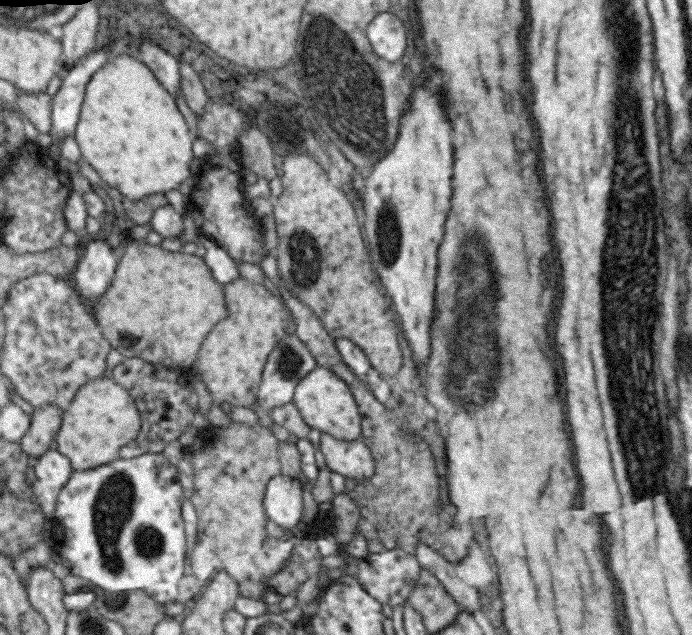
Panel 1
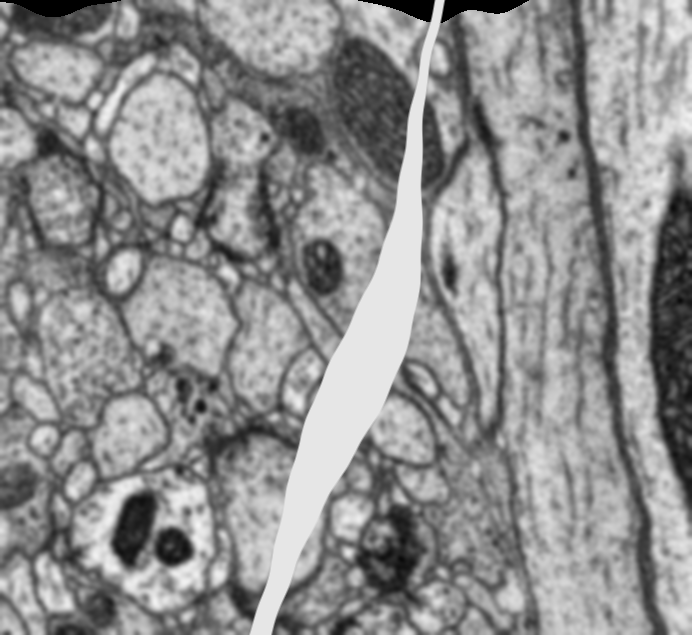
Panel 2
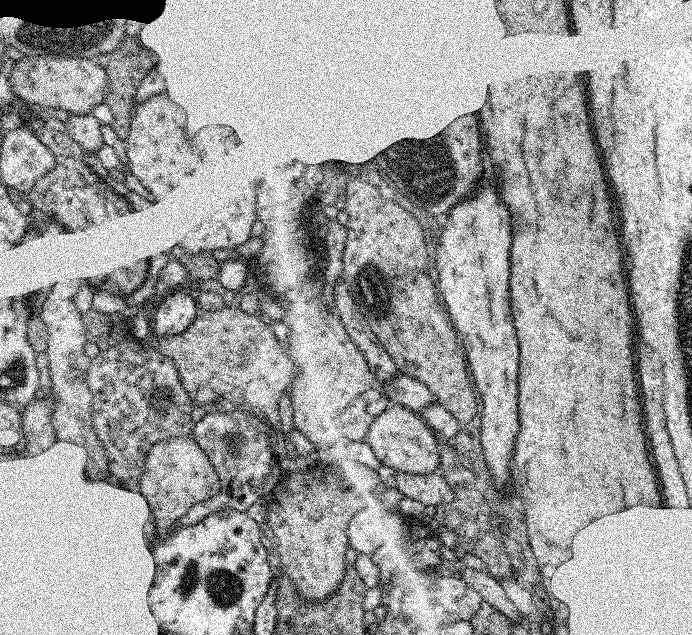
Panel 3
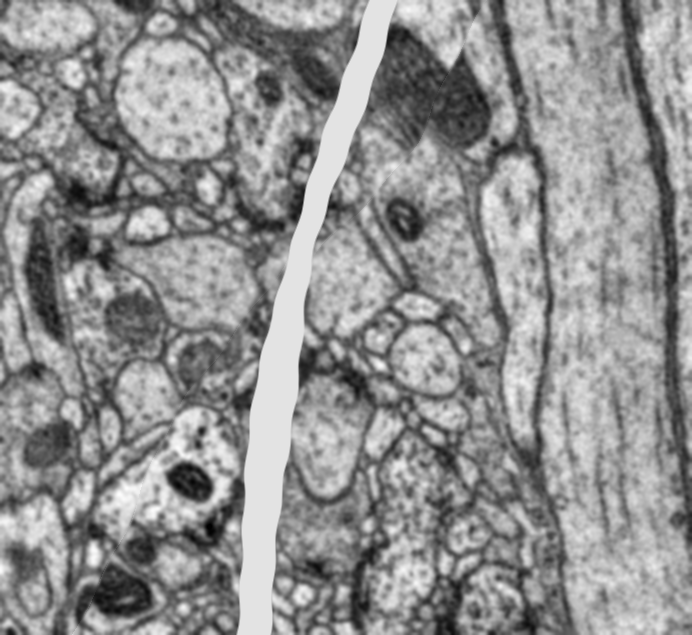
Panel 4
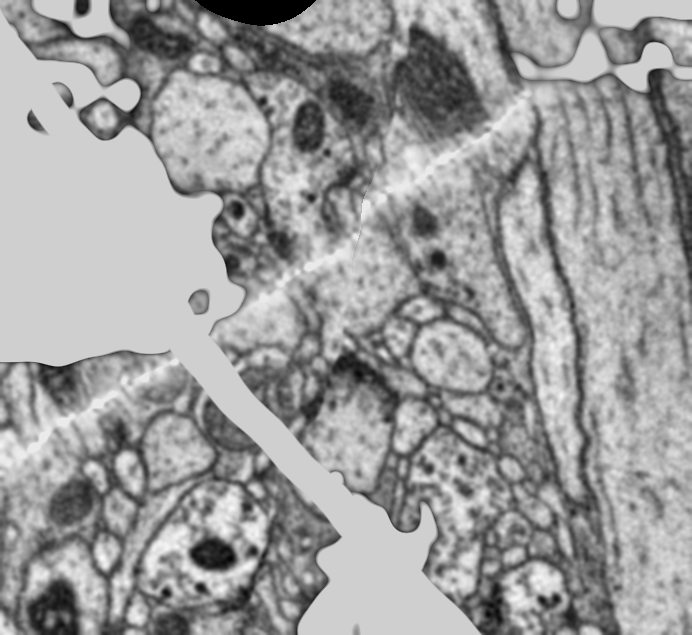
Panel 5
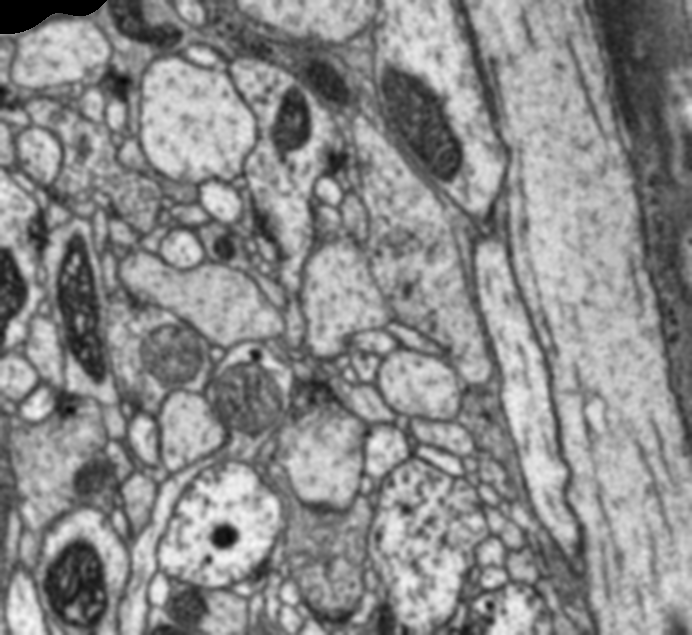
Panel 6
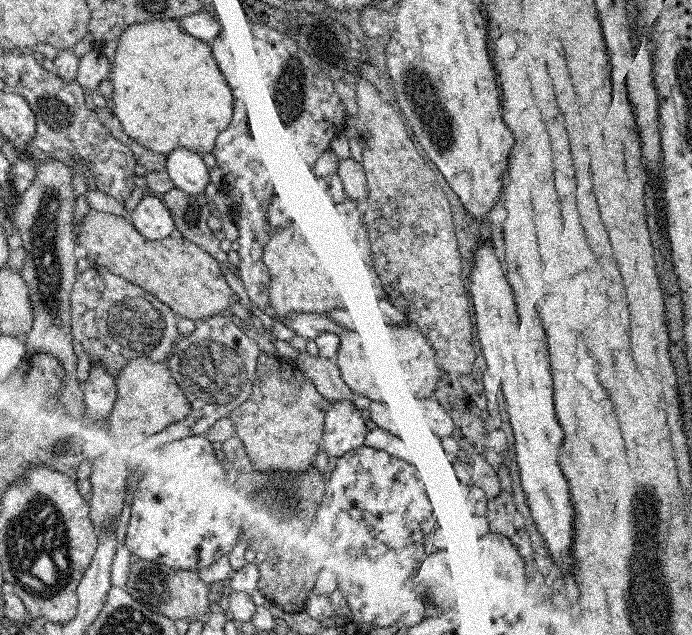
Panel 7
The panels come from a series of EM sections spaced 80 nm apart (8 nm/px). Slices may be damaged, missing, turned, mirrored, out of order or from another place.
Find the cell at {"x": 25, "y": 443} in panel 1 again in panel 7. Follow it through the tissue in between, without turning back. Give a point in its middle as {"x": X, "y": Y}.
{"x": 110, "y": 475}

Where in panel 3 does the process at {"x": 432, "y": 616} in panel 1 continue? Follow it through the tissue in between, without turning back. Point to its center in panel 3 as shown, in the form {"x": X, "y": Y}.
{"x": 489, "y": 621}

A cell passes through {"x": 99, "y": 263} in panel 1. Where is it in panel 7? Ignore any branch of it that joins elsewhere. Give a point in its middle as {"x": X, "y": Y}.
{"x": 153, "y": 218}

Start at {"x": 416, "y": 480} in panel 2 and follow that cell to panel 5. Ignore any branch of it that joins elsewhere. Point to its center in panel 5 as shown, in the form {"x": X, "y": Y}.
{"x": 482, "y": 408}

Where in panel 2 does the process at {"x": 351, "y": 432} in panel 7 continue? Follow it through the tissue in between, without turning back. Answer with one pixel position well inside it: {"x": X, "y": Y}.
{"x": 354, "y": 512}

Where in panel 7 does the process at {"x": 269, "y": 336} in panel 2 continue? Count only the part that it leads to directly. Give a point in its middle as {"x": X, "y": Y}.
{"x": 308, "y": 277}

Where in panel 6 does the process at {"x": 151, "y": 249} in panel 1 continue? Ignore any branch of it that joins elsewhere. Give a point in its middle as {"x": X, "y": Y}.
{"x": 228, "y": 306}

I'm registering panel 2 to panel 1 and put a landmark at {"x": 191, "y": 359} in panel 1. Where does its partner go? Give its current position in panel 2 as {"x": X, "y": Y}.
{"x": 211, "y": 371}

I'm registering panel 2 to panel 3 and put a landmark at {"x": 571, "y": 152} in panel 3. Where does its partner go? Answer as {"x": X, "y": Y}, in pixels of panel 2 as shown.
{"x": 563, "y": 145}

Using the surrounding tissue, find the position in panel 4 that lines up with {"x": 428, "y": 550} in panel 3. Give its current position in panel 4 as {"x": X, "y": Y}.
{"x": 439, "y": 485}

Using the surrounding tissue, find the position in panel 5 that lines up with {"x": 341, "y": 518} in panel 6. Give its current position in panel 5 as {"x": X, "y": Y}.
{"x": 364, "y": 487}

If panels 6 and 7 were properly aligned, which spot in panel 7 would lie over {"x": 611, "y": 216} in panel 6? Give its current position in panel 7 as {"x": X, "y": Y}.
{"x": 614, "y": 181}

